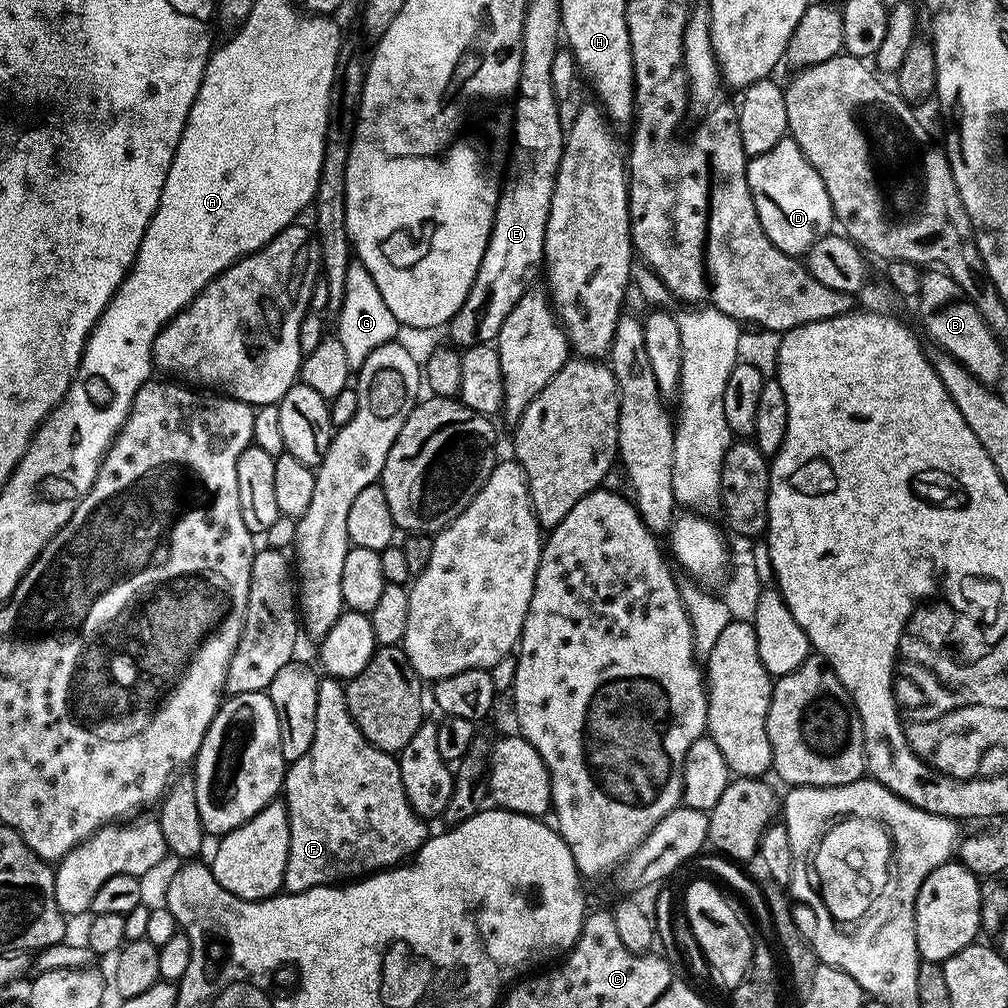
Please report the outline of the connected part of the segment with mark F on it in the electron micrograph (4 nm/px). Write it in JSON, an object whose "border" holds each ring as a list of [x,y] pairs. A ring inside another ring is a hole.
{"border":[[[335,678],[321,679],[318,686],[318,714],[314,714],[314,742],[310,742],[310,750],[306,750],[306,754],[302,754],[302,758],[293,760],[287,765],[284,773],[282,799],[288,806],[288,821],[290,822],[290,850],[288,851],[286,874],[284,875],[284,888],[288,892],[305,892],[323,884],[339,885],[341,882],[351,882],[357,878],[370,876],[374,870],[391,868],[415,856],[416,851],[428,841],[430,835],[429,825],[424,817],[419,816],[413,810],[406,798],[406,790],[402,786],[399,759],[391,752],[378,750],[378,746],[371,744],[362,734],[362,730],[358,730],[354,718],[350,718],[348,713],[344,690],[345,685]]]}

